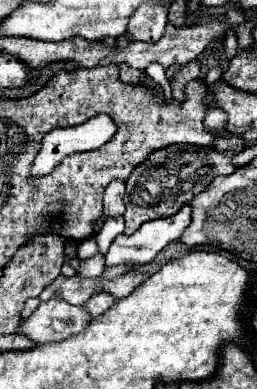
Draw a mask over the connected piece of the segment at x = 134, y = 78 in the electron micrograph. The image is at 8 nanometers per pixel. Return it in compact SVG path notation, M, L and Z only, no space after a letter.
M119 63L119 77L123 83L131 83L131 85L149 85L149 79L145 75L145 71L127 67L127 63Z

